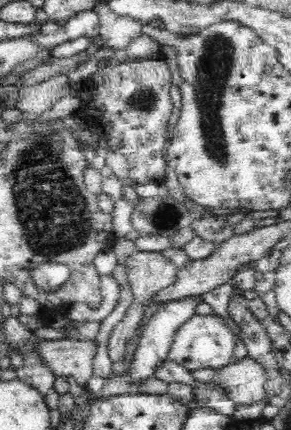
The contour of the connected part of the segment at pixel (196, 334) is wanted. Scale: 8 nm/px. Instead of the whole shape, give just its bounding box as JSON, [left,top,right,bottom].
[169,314,236,372]

